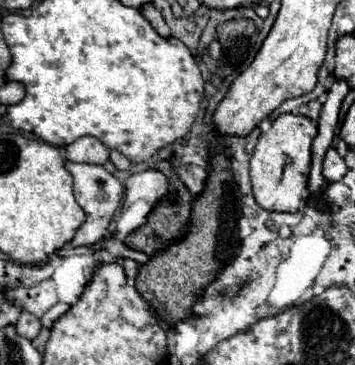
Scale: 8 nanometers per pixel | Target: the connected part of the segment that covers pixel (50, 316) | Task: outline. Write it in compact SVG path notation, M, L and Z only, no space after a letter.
M60 302L51 307L41 318L42 325L46 328L51 328L53 326L53 323L59 318L59 316L61 316L61 312L63 315L66 313L66 311L68 311L69 308L70 305Z

